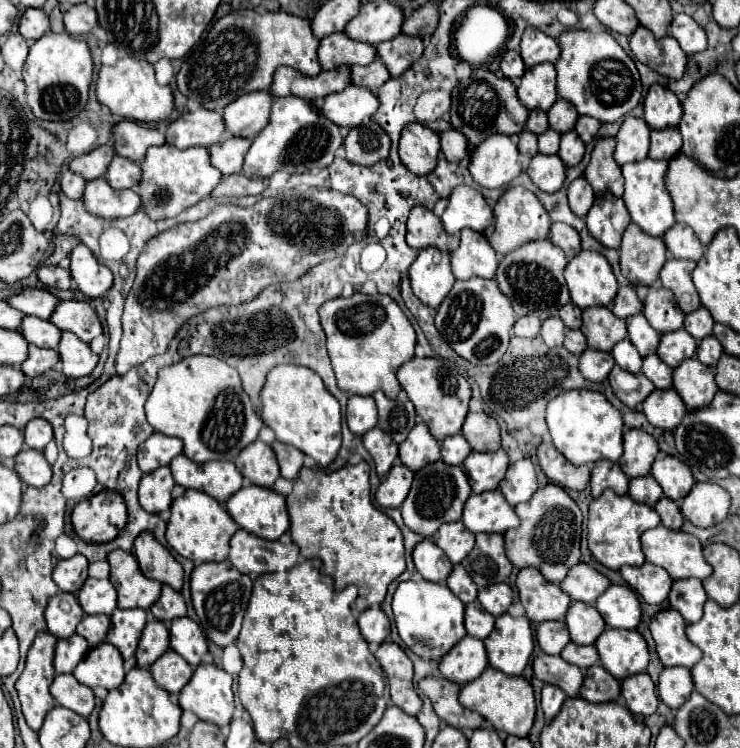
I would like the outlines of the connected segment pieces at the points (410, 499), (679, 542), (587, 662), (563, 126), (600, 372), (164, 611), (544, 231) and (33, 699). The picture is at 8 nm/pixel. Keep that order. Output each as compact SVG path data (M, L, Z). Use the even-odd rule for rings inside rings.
M444 461L430 463L426 467L422 467L420 471L416 471L412 489L400 507L404 523L414 533L420 533L422 537L432 537L440 525L458 521L462 517L462 509L464 509L464 503L470 497L470 493L472 493L472 489L470 489L468 477L462 467L452 467L452 465L446 465Z
M658 525L644 531L640 541L646 561L666 569L672 579L696 577L704 581L712 575L712 565L704 561L702 545L694 535Z
M568 643L566 649L562 649L560 653L566 661L570 661L572 665L580 667L580 669L586 669L594 663L598 663L600 655L596 653L596 647L594 645L588 645L588 647L582 647L582 645L574 645L574 643Z
M558 99L558 101L550 107L550 111L548 111L550 127L556 129L558 133L566 133L566 131L574 129L576 117L578 117L576 109L574 109L568 101L564 101L564 99Z
M586 349L580 355L580 373L588 379L588 381L604 381L608 377L608 373L614 367L614 359L612 353L604 353L604 351L596 351L596 349Z
M164 585L160 599L150 609L152 609L152 613L158 621L170 623L172 619L178 619L178 617L186 615L186 601L178 591Z
M510 187L498 199L498 203L494 207L494 221L484 231L484 235L488 237L490 245L494 247L494 251L498 255L508 255L510 251L522 247L524 243L530 243L536 239L546 239L550 233L550 225L552 225L552 221L546 213L544 205L538 201L538 197L532 191L528 191L524 187Z
M48 631L38 633L32 649L28 649L26 657L26 667L16 681L16 689L22 701L22 713L26 717L26 723L30 729L40 731L44 717L48 711L56 705L52 699L48 687L54 679L54 647L56 647L56 637Z

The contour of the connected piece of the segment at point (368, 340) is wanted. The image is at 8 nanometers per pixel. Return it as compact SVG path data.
M356 291L350 299L330 299L320 307L320 321L328 337L328 355L342 391L352 395L372 395L376 389L382 389L386 397L396 397L402 391L396 371L414 357L416 331L392 297L380 293L364 295Z

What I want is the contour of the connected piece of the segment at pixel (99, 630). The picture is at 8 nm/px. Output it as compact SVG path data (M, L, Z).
M86 615L80 621L76 633L82 635L90 643L90 647L96 647L98 643L102 643L106 639L108 629L110 629L110 617L106 617L106 615Z

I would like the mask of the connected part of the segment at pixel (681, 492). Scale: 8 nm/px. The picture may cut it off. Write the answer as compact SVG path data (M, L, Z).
M660 455L652 463L652 477L656 477L656 481L660 483L664 495L668 495L676 503L682 503L682 499L694 485L694 477L688 465L672 455Z

